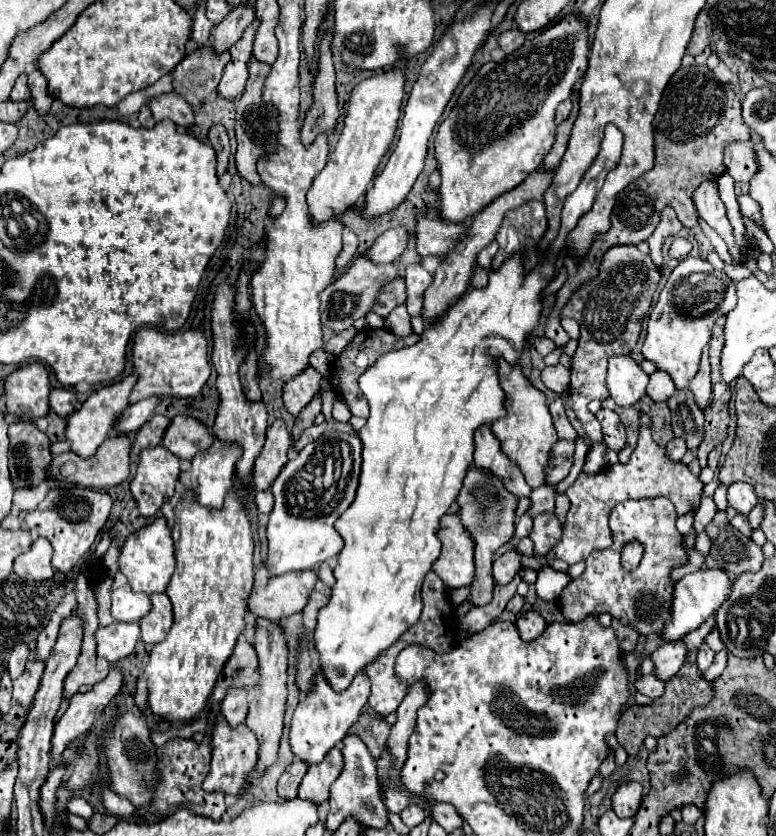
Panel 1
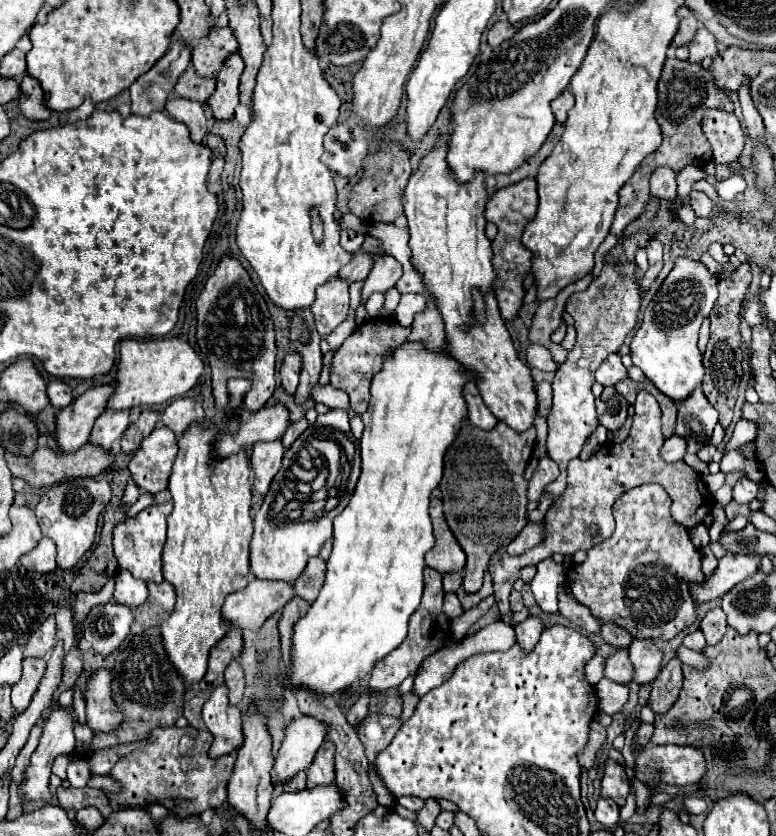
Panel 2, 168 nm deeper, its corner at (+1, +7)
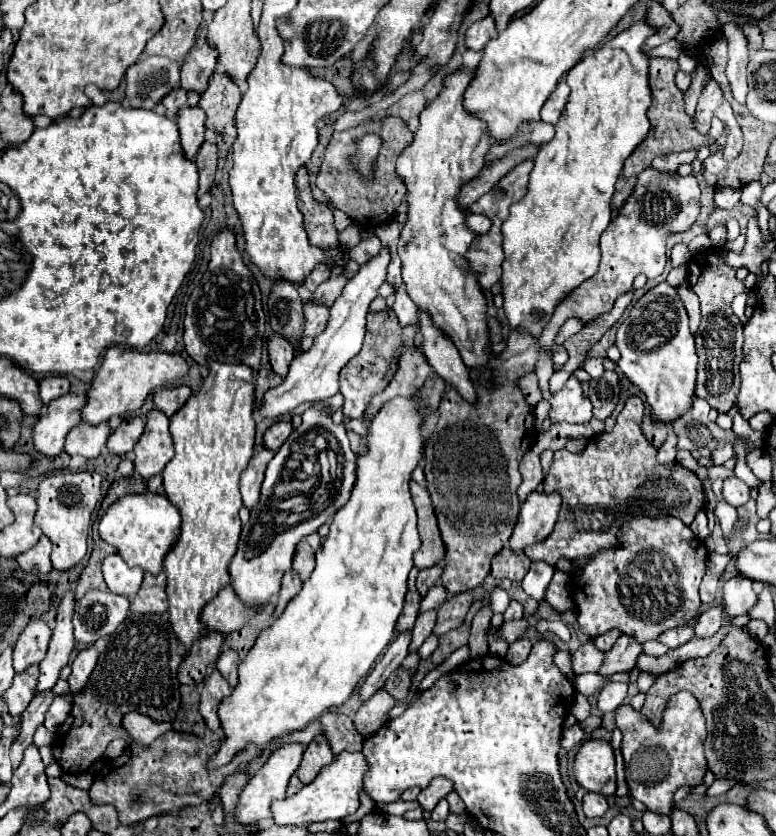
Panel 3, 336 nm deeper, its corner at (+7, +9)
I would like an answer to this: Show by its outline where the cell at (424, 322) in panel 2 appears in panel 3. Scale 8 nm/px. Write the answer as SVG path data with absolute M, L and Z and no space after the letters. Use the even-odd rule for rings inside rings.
M416 340L412 346L402 346L402 352L400 352L400 358L398 358L398 372L396 376L392 378L392 382L388 384L388 388L374 396L364 418L368 420L376 410L380 410L380 406L386 402L386 400L392 400L394 396L412 396L418 392L418 388L422 388L424 380L430 376L432 372L432 366L428 364L422 348L420 348L420 342Z

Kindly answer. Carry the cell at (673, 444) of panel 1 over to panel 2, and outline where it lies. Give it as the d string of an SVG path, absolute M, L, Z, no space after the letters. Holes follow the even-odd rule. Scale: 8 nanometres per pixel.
M676 434L670 436L670 438L664 442L662 450L660 450L660 458L662 458L664 462L682 460L684 454L686 454L686 442L684 442L684 438L680 438L680 436L676 436Z

